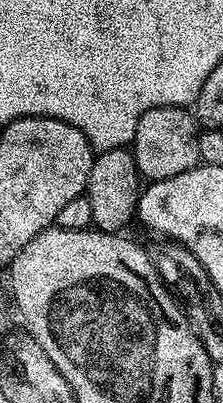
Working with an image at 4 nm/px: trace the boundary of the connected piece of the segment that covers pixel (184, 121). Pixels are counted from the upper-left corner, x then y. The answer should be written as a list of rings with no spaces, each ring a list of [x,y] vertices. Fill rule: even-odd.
[[[159,106],[147,110],[139,118],[139,126],[135,130],[135,138],[131,145],[138,173],[146,181],[152,182],[163,178],[175,178],[175,174],[183,174],[196,168],[199,163],[198,131],[199,125],[188,107]]]

